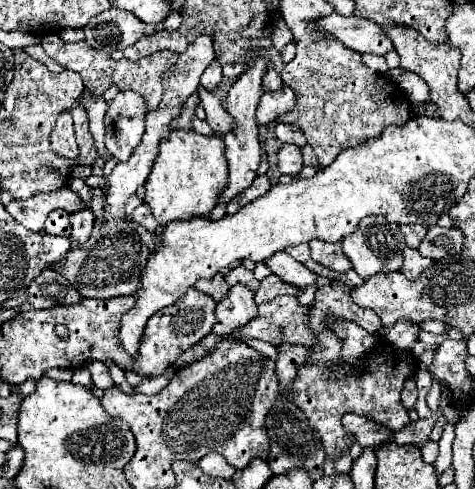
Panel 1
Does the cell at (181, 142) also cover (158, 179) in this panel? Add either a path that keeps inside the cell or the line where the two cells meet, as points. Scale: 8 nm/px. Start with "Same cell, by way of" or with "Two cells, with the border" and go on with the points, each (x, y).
Same cell, by way of (170, 162)

